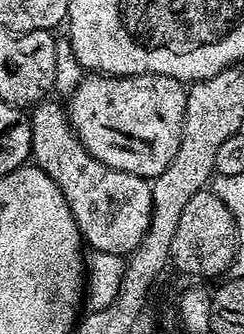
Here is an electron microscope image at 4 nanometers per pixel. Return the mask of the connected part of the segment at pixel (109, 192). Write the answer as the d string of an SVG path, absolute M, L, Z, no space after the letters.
M41 100L29 114L31 158L35 166L42 168L55 181L66 197L85 244L89 244L93 252L126 257L138 247L149 227L153 201L151 182L136 174L115 170L93 157L71 128L63 104L50 100Z

